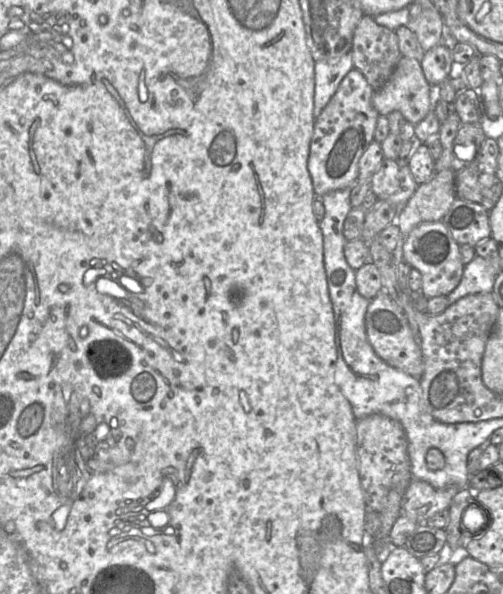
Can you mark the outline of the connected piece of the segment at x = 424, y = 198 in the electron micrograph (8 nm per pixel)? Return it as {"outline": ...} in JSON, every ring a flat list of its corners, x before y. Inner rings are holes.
{"outline":[[445,169,434,173,430,180,419,184,415,193,399,210,396,217,401,238,392,252,396,269,403,260,403,244,410,232,422,222,441,221,453,201,458,198,455,192,455,172]]}

